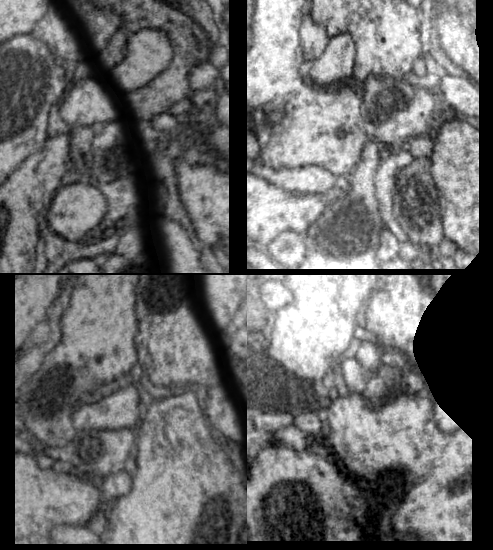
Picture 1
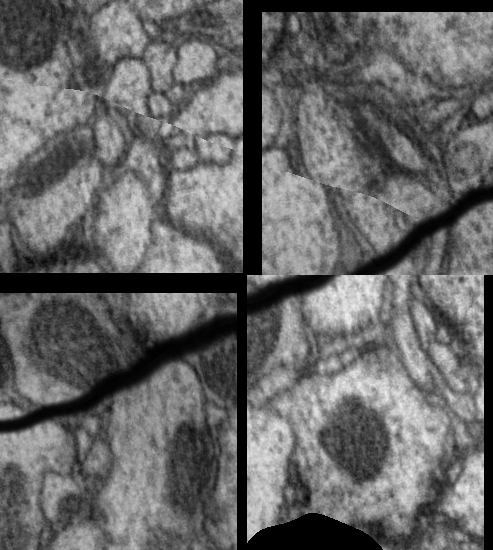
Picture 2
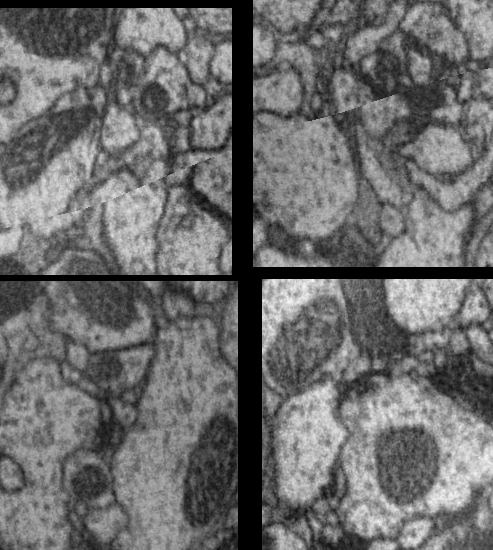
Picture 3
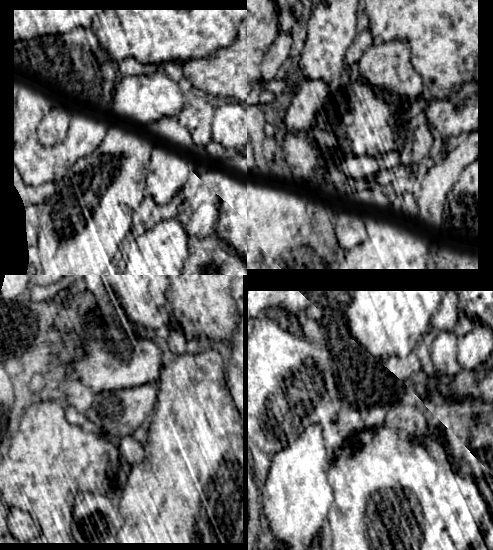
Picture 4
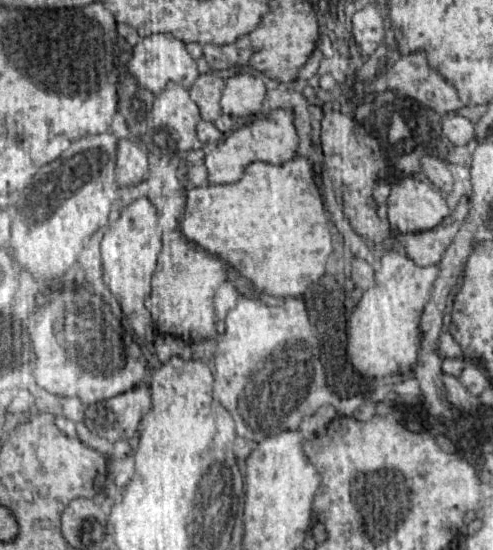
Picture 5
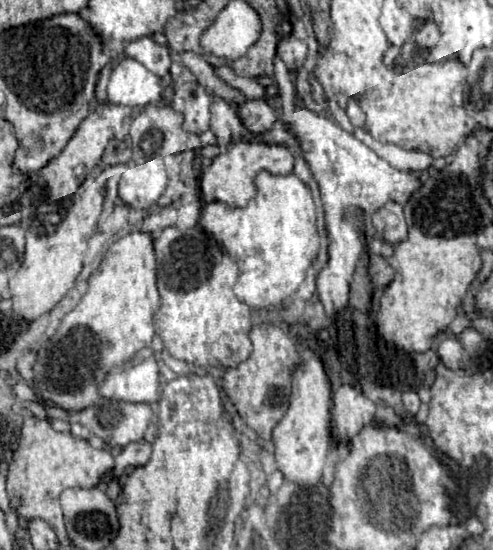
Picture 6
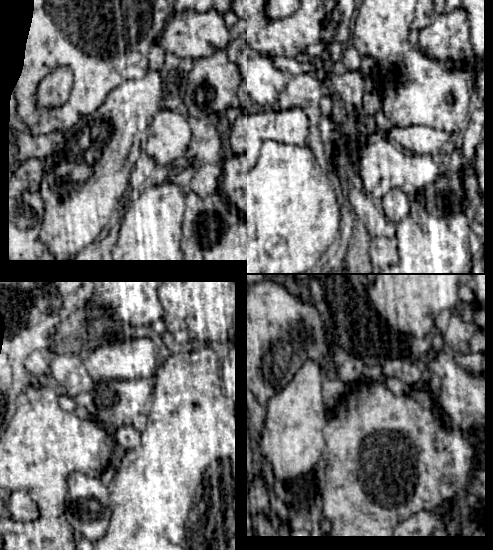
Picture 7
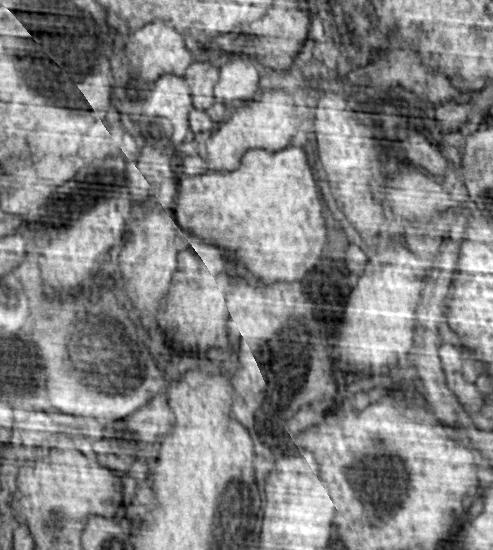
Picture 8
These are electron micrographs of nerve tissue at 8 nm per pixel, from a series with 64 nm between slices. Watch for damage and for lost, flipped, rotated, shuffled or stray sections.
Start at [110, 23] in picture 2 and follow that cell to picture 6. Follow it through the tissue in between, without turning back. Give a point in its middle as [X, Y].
[131, 84]

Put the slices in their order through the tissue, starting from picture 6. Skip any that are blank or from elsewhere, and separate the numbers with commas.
6, 1, 7, 4, 3, 5, 8, 2

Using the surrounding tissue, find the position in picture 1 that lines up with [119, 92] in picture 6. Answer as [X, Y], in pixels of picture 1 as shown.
[74, 112]

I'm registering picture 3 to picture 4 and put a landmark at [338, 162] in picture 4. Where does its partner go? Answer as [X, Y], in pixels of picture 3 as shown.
[408, 99]

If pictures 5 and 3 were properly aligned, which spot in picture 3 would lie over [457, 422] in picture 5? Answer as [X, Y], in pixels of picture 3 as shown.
[487, 384]

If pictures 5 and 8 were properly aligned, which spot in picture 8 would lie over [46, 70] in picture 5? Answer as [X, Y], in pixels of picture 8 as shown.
[58, 90]

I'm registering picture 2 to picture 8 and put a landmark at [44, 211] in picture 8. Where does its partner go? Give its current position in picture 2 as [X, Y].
[14, 180]

